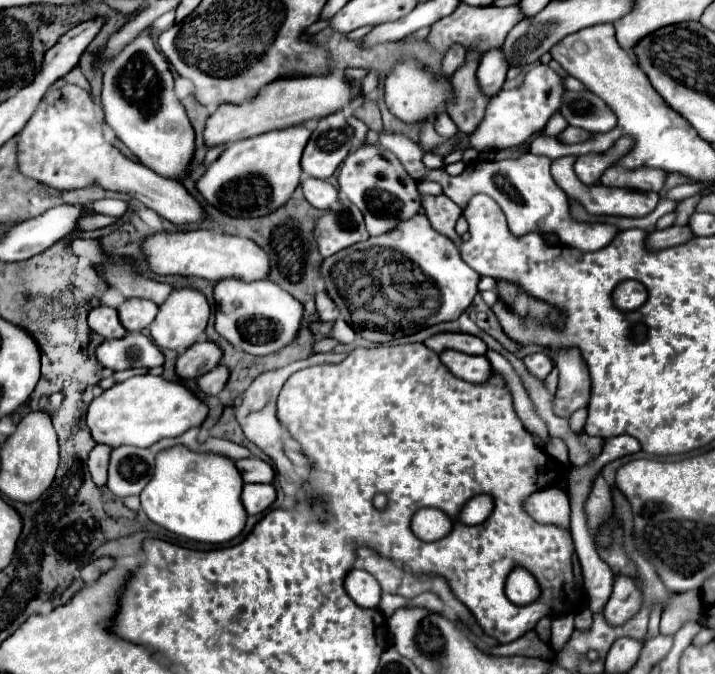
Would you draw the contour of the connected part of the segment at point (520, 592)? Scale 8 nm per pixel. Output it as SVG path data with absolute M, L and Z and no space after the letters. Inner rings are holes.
M516 566L506 578L506 596L516 604L532 604L540 598L540 584L532 572Z

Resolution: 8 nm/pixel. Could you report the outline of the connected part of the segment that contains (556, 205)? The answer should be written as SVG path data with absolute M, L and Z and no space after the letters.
M380 132L380 144L394 152L400 162L404 164L406 172L416 180L436 180L442 184L444 194L454 200L460 208L468 204L468 200L474 194L486 194L498 202L498 206L504 210L508 228L516 236L524 236L528 232L556 232L560 236L560 242L568 248L576 248L582 252L594 252L604 248L612 242L616 236L616 228L608 224L584 224L576 222L568 212L568 196L562 192L562 188L552 180L550 166L552 161L545 156L530 154L526 152L520 158L514 160L478 160L466 166L466 170L460 176L450 176L446 170L428 170L422 164L424 150L414 144L404 134L394 132Z

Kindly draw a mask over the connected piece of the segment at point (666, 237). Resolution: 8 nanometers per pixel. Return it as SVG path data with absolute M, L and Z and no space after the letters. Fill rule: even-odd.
M672 226L672 228L666 228L666 230L650 232L646 236L646 246L648 246L648 250L664 250L664 248L682 244L688 238L692 238L692 232L686 226Z

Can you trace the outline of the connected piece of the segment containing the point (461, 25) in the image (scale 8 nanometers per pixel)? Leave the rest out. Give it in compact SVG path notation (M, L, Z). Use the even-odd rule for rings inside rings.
M464 2L458 4L458 8L442 18L440 22L432 24L430 26L430 34L426 38L426 42L440 54L444 56L448 52L448 48L452 44L460 44L464 46L468 52L476 52L480 58L490 52L490 50L496 50L502 46L506 34L520 22L520 8L518 6L506 6L506 8L496 8L496 6L480 6L480 8L474 8L474 6L468 6Z

